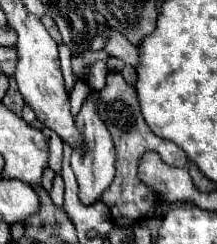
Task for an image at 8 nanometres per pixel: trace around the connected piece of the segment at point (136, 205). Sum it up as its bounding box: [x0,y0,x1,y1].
[99,73,187,227]

